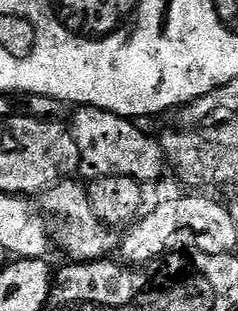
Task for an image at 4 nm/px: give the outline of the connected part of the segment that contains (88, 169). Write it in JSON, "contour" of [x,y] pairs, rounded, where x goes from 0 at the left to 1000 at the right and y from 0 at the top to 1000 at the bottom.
{"contour":[[[336,344],[303,376],[294,424],[311,460],[328,460],[336,502],[332,566],[382,588],[450,569],[542,569],[592,588],[655,582],[697,556],[689,482],[660,450],[634,453],[567,386],[504,376],[441,350]]]}

